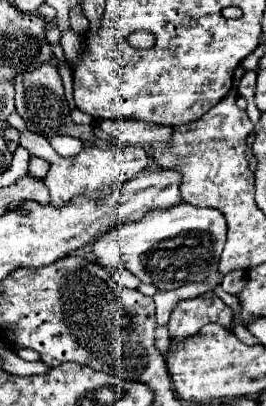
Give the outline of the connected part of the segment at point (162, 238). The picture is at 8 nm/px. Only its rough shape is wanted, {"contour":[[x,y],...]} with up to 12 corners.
{"contour":[[186,202],[90,244],[158,290],[218,270],[226,220]]}

